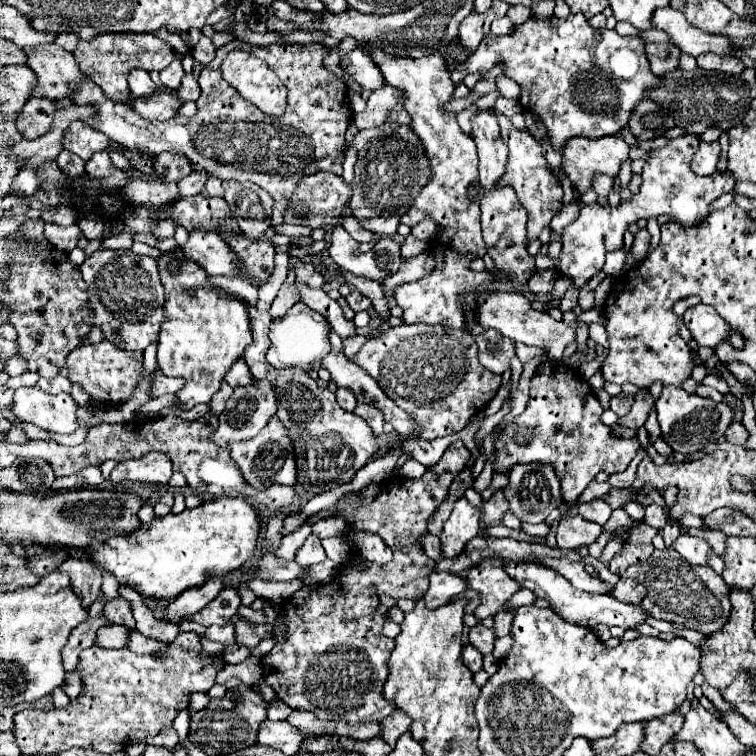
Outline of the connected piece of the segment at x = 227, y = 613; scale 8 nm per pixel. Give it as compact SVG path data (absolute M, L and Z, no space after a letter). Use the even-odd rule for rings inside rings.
M225 588L225 590L221 590L221 594L213 602L209 602L209 606L199 610L197 614L191 614L185 620L197 622L201 626L213 626L213 624L225 626L237 614L239 606L241 606L241 600L239 600L237 590Z

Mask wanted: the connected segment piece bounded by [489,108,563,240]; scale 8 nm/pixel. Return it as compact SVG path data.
M489 108L489 112L498 116L500 134L509 149L509 168L507 168L507 174L503 180L515 188L519 202L529 212L529 228L527 228L529 240L537 238L539 232L545 226L549 226L549 222L557 214L557 210L561 210L559 200L563 196L563 190L561 190L561 186L557 186L555 176L549 172L547 160L541 152L541 146L537 146L533 136L527 130L517 130L511 120L504 115L499 115L499 112L495 112L491 108Z

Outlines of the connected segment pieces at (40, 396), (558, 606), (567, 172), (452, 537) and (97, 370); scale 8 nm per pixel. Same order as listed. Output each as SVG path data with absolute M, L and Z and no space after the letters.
M37 386L15 390L13 414L43 430L57 432L57 434L75 432L77 430L75 410L77 404L69 394L51 396Z
M507 560L505 562L505 572L521 586L521 588L527 588L531 590L535 596L539 598L545 598L551 608L561 616L565 618L567 622L573 622L573 624L579 624L579 626L589 626L589 628L595 628L599 624L605 624L605 626L621 626L621 628L633 628L637 624L641 624L645 618L649 618L647 612L643 612L639 606L631 606L631 604L625 604L625 602L617 602L613 596L605 594L587 594L587 592L581 592L581 590L575 590L561 574L541 566L541 564L525 564L525 562L513 562L513 560Z
M609 134L605 138L569 138L565 150L561 150L563 154L563 162L561 162L561 172L563 176L567 176L571 180L571 188L579 194L591 190L591 182L593 182L593 174L595 172L603 172L607 176L615 176L619 172L621 162L629 156L629 148L627 142L623 140L621 134Z
M461 498L439 534L441 558L453 558L461 554L465 544L479 534L479 520L481 508L473 508L465 498Z
M103 340L99 344L73 350L67 358L67 366L69 366L69 380L73 384L79 384L91 396L91 400L107 406L117 406L133 396L137 384L143 378L143 352L121 350L111 342Z

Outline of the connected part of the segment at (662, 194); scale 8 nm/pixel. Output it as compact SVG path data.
M685 134L669 140L667 146L661 150L653 150L643 166L643 184L637 194L631 196L629 202L621 202L617 208L601 206L601 204L585 204L579 210L579 216L565 226L565 234L561 234L561 256L559 260L551 260L551 256L537 254L535 264L537 270L559 270L563 276L571 278L573 286L583 288L587 282L603 268L605 254L623 248L623 234L625 228L639 218L651 218L659 214L671 214L675 222L683 226L697 226L709 214L709 204L725 192L733 190L733 176L727 174L711 174L711 176L697 176L691 170L693 154L698 150L699 136Z

